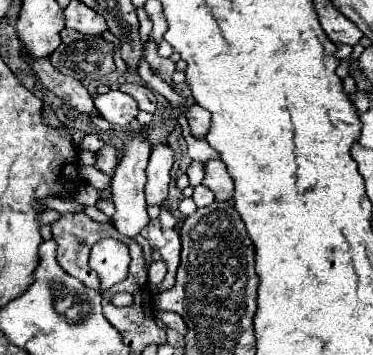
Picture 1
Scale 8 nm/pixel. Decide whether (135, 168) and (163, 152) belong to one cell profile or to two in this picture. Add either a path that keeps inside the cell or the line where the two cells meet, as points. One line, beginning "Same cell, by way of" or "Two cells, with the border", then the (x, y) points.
Two cells, with the border (148, 207), (144, 195), (144, 187), (146, 184), (146, 169), (149, 163), (152, 146)

